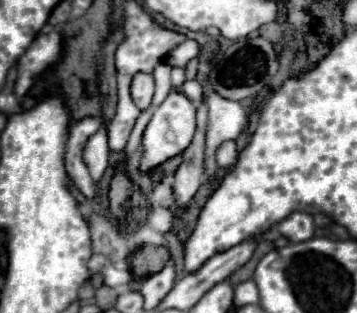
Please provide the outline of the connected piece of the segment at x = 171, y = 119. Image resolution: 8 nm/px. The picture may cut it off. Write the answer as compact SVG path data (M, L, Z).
M170 92L166 96L166 100L156 108L152 120L148 122L148 126L144 130L142 144L140 144L142 154L140 154L140 164L138 164L140 174L146 174L152 168L164 164L166 160L178 156L178 152L184 152L192 142L194 130L196 130L196 108L194 108L194 104L182 92Z

